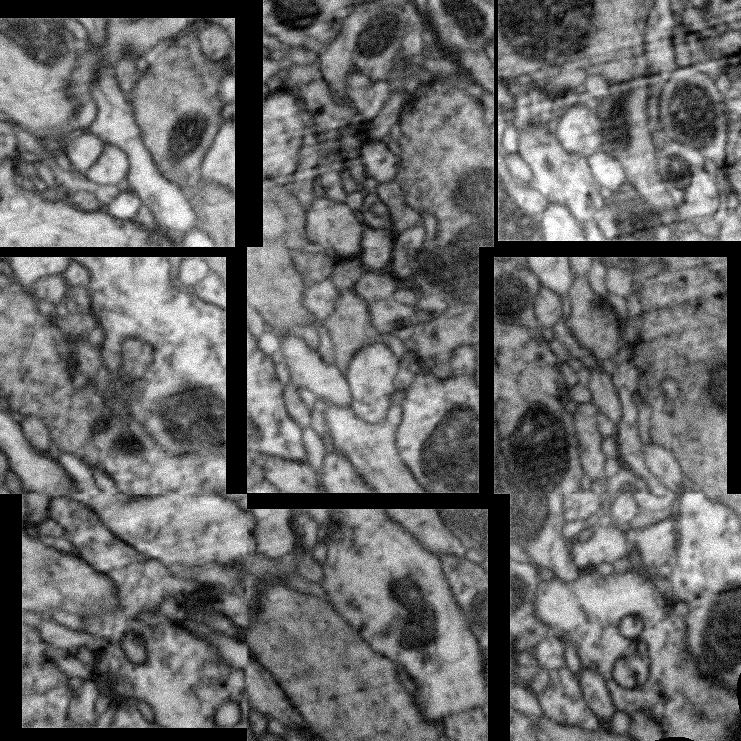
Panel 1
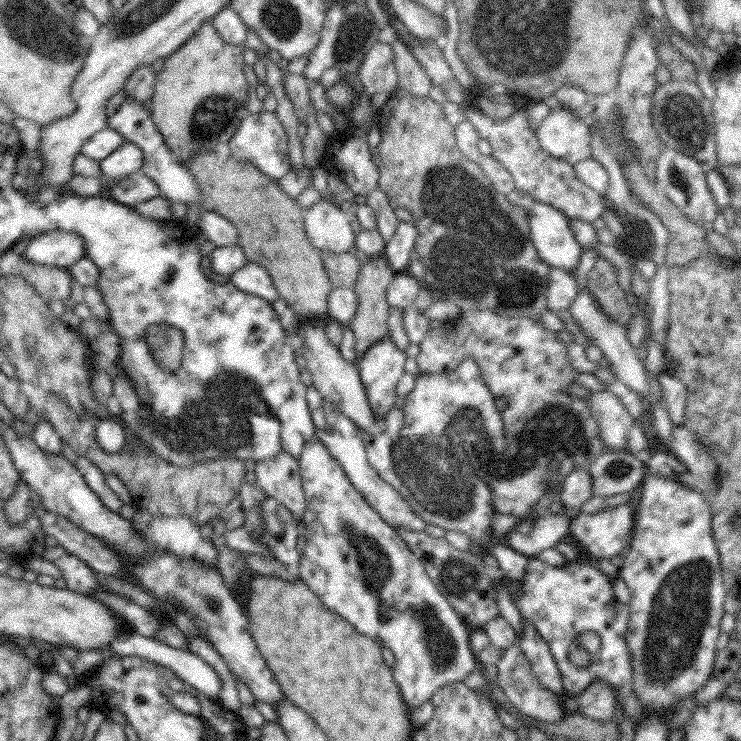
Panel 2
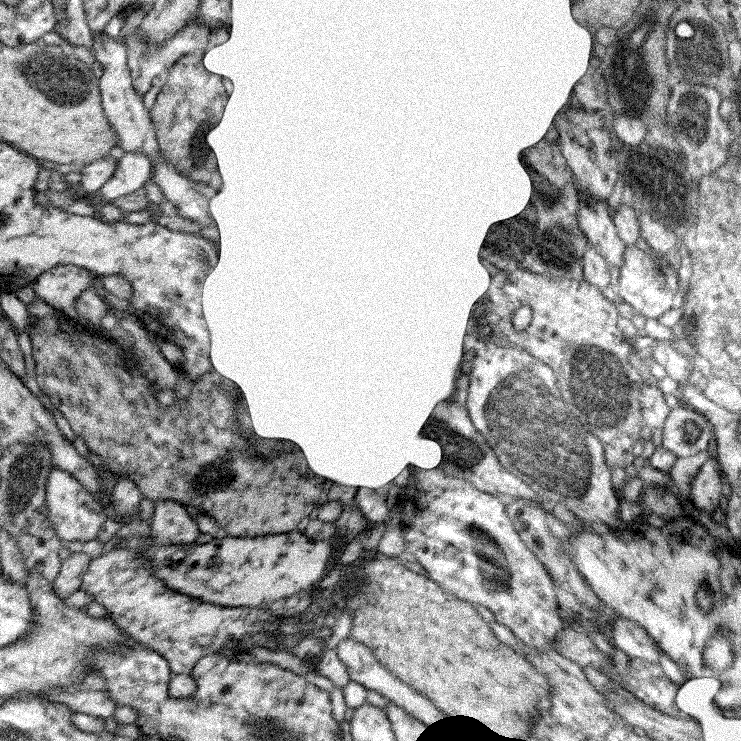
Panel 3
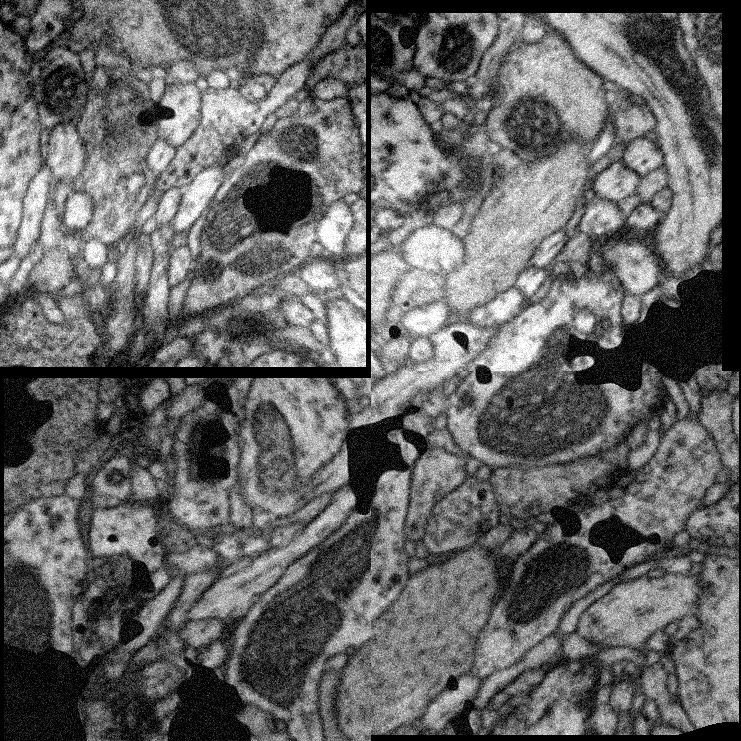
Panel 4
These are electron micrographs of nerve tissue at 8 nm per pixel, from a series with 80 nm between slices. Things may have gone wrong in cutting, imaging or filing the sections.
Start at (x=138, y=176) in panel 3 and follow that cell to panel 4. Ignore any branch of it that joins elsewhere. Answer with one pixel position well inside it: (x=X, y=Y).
(x=615, y=183)

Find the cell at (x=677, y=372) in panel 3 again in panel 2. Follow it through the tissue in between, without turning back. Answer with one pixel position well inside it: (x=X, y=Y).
(x=604, y=334)

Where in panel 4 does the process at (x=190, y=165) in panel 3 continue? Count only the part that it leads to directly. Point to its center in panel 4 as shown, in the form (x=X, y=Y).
(x=543, y=100)

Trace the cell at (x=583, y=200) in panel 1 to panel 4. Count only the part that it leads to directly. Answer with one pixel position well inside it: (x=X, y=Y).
(x=228, y=120)

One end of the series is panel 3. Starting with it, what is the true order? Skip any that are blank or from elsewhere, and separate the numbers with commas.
3, 1, 2, 4

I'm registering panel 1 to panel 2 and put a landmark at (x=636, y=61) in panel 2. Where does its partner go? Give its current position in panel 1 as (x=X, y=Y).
(x=657, y=53)

